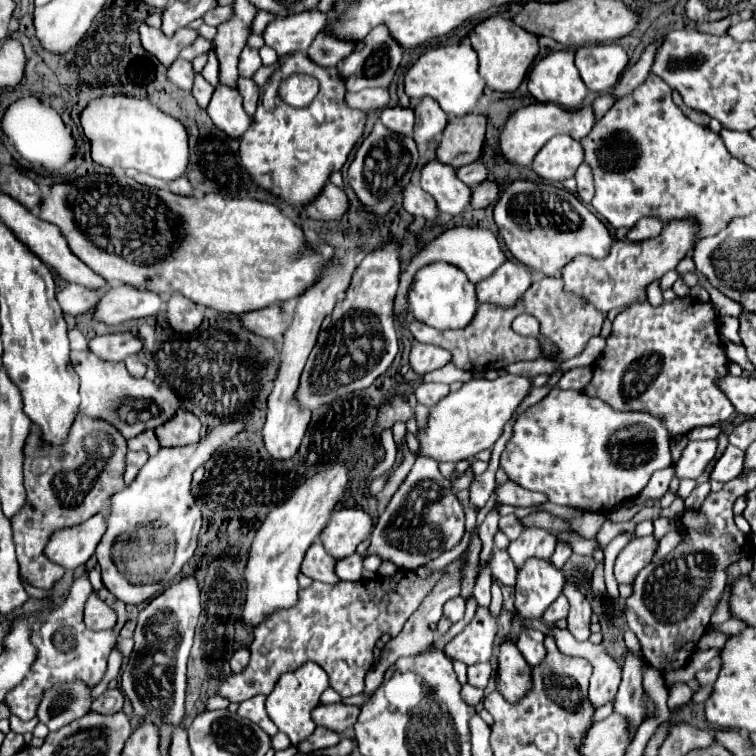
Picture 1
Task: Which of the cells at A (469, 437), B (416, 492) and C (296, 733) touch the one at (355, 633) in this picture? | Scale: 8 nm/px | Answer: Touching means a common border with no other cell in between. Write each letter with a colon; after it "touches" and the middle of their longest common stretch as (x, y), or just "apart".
A: apart
B: touches (407, 569)
C: touches (299, 667)

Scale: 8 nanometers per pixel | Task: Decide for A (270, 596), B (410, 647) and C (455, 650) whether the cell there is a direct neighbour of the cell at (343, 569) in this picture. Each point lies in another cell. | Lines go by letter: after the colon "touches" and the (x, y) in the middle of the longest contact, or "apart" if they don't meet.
A: apart
B: apart
C: apart

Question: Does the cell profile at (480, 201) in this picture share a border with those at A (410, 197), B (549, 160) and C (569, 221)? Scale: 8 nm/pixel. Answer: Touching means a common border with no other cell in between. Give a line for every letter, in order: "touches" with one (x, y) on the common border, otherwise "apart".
A: apart
B: apart
C: touches (499, 196)

